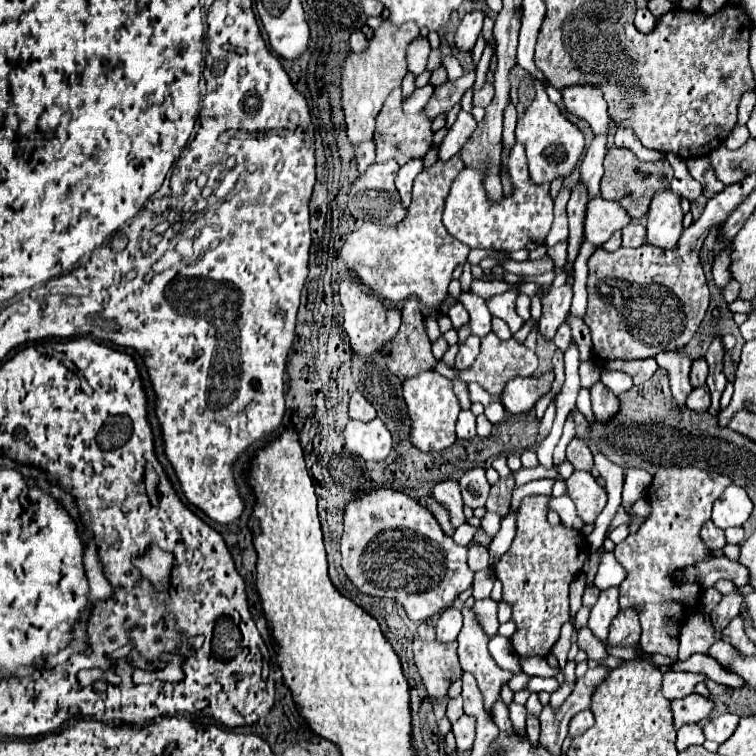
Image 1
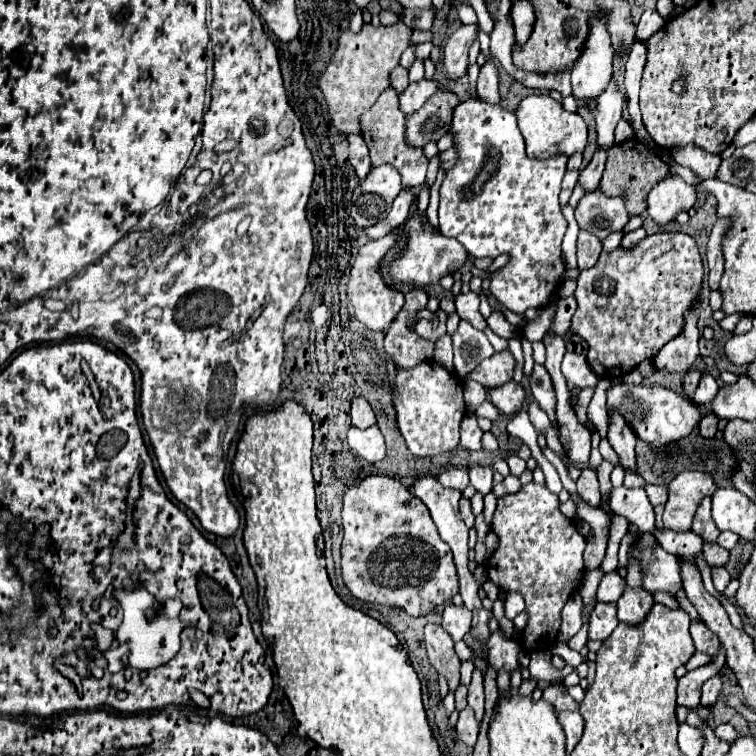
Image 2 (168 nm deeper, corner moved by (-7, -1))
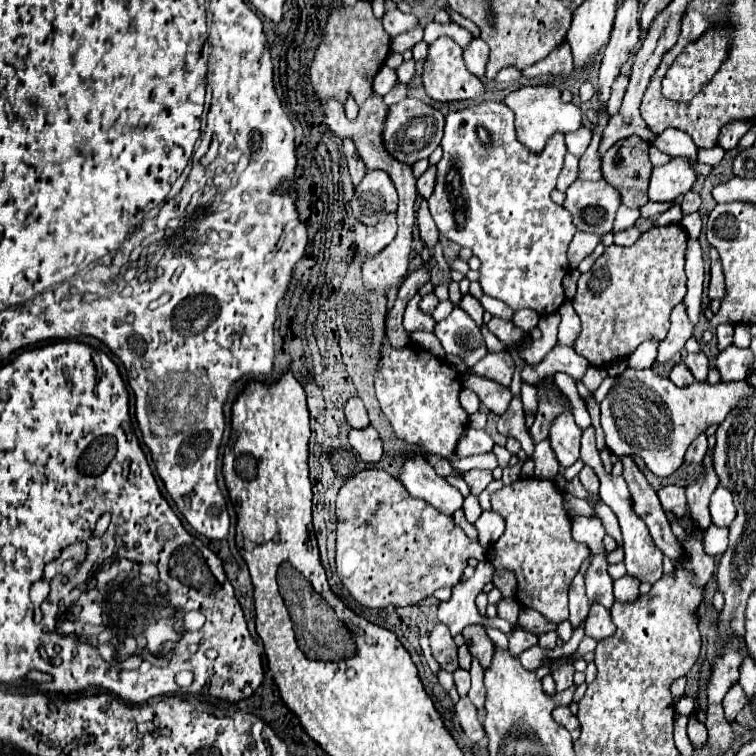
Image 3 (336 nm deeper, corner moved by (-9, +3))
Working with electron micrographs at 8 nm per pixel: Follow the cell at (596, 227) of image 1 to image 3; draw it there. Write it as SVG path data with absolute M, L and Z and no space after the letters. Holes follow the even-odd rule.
M575 180L565 192L563 208L571 212L573 224L581 232L607 234L613 228L619 204L619 192L605 180Z

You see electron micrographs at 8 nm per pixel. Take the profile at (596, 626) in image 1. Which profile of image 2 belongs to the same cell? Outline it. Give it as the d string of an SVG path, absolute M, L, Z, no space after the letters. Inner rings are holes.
M597 602L593 612L591 612L591 620L589 620L589 640L607 640L611 636L611 632L617 628L619 620L617 620L617 604L601 604Z

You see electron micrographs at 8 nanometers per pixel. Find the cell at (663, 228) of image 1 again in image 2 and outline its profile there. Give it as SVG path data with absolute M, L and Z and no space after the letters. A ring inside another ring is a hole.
M667 176L649 192L649 208L647 214L655 224L665 226L675 222L677 214L689 212L695 204L695 186L685 184L679 176Z

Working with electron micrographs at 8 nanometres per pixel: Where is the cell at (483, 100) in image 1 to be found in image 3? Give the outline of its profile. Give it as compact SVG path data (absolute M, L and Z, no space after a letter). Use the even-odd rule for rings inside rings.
M475 38L469 42L469 46L463 48L463 60L465 60L465 66L479 78L485 76L485 66L487 66L487 60L489 60L489 48L487 44L483 44L481 38Z

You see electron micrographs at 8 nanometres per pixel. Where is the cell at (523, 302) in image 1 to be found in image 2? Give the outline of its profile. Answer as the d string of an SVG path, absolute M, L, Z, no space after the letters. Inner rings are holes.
M465 100L453 112L451 132L455 134L455 146L459 150L459 160L441 186L439 202L439 230L445 236L459 240L467 252L475 258L499 254L511 254L511 260L491 276L489 292L511 312L525 314L529 308L545 308L549 300L557 296L559 274L563 272L561 260L561 240L567 230L567 220L563 218L559 206L559 190L565 174L567 156L555 156L549 160L531 160L525 154L525 142L517 128L515 114L507 112L503 106L493 106L481 100Z

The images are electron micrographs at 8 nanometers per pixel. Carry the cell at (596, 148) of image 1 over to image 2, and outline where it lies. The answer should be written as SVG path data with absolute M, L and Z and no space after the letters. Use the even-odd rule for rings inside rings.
M611 82L607 90L597 98L597 146L611 148L615 144L615 128L621 120L623 112L623 96L617 86Z

